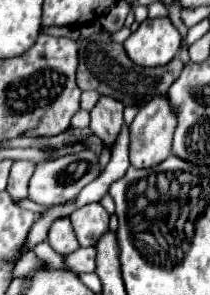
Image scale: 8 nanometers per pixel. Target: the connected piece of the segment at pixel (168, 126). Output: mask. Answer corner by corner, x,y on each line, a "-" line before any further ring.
167,94
153,96
131,124
131,164
151,168
171,154
177,112

